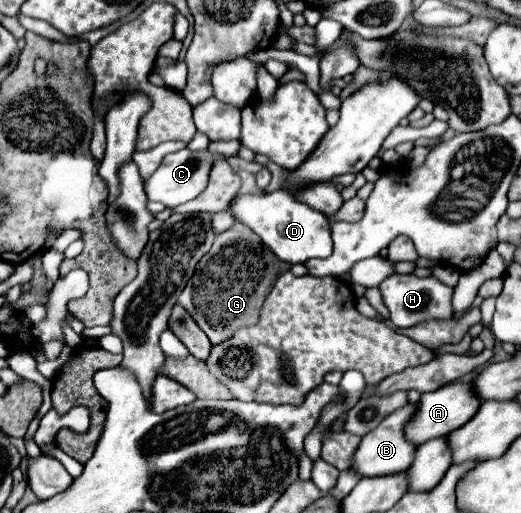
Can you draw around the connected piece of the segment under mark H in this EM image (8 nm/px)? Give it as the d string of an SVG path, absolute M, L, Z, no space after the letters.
M389 275L381 285L379 291L383 301L391 313L391 321L395 327L411 327L427 319L451 319L453 307L451 297L453 289L437 281L435 277L415 277L415 275Z

